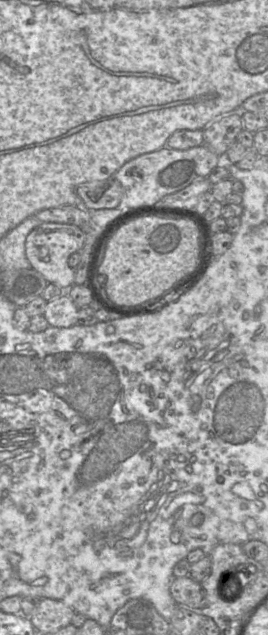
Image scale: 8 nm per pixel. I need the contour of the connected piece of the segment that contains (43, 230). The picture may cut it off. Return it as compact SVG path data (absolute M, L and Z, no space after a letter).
M43 222L26 237L25 252L30 268L42 274L48 283L53 283L62 289L69 289L74 285L75 270L68 265L68 258L74 252L80 251L84 241L85 233L77 225Z

